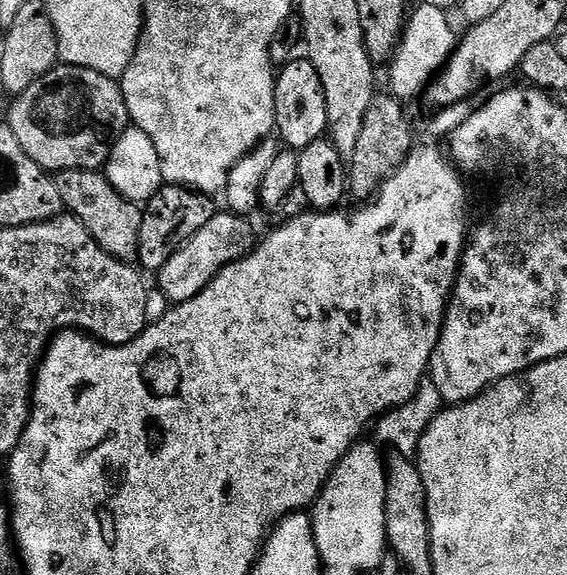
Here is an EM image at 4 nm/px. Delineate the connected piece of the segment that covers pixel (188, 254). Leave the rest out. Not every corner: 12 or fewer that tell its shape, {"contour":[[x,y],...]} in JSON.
{"contour":[[218,211],[156,273],[176,306],[198,296],[259,235]]}

